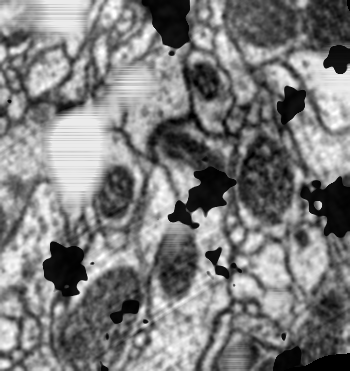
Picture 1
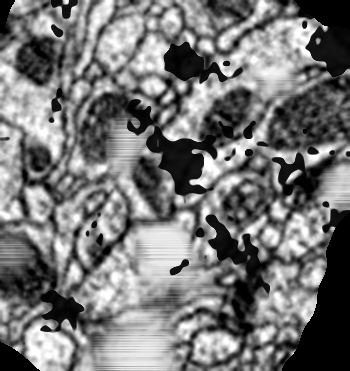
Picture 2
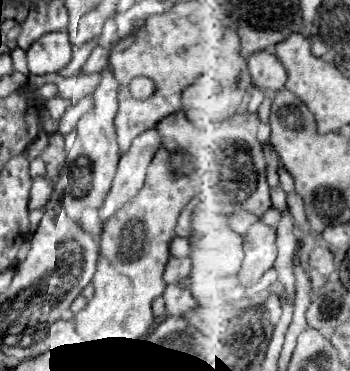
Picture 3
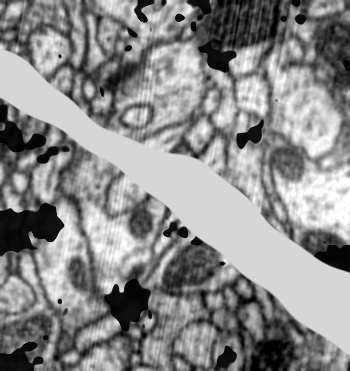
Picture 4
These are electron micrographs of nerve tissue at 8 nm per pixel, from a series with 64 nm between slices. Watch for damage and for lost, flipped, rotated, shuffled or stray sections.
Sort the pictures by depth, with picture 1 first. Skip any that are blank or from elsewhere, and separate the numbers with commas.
1, 2, 3, 4

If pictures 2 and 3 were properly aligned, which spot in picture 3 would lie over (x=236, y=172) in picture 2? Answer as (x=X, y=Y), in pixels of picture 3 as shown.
(x=99, y=192)

